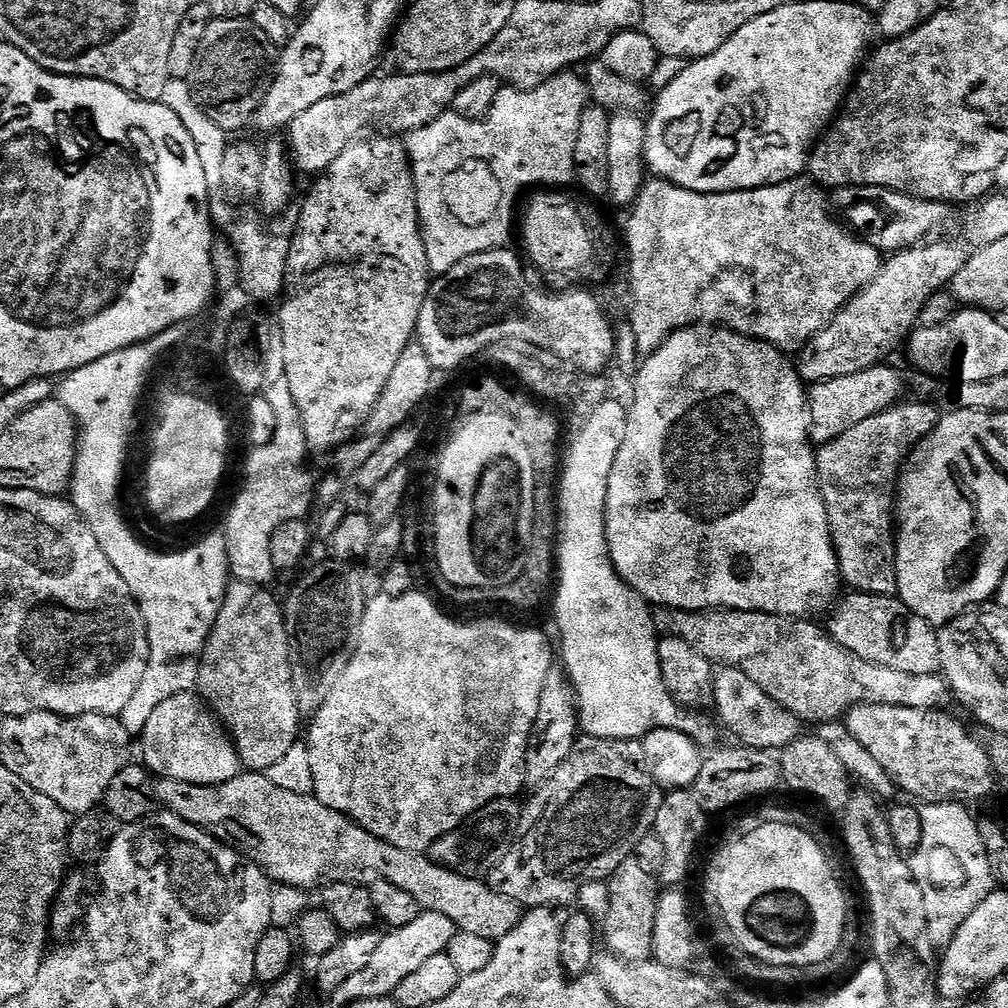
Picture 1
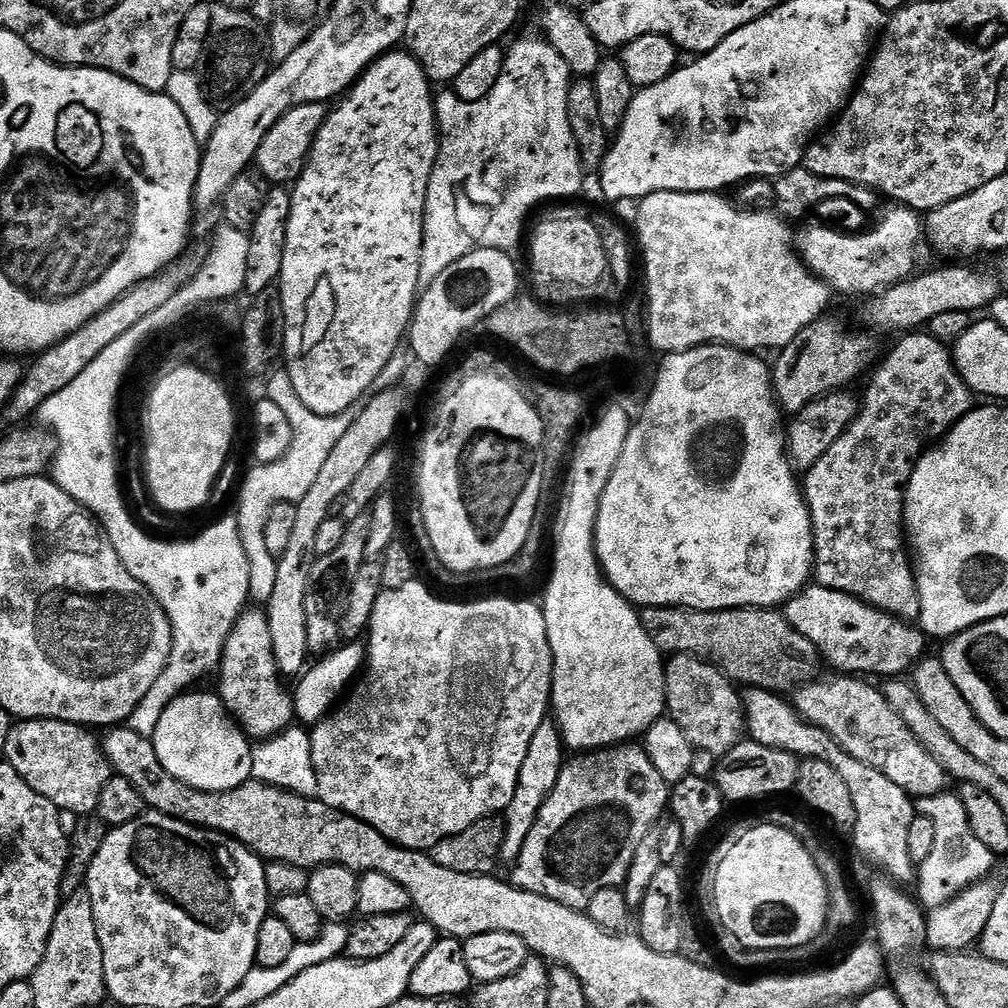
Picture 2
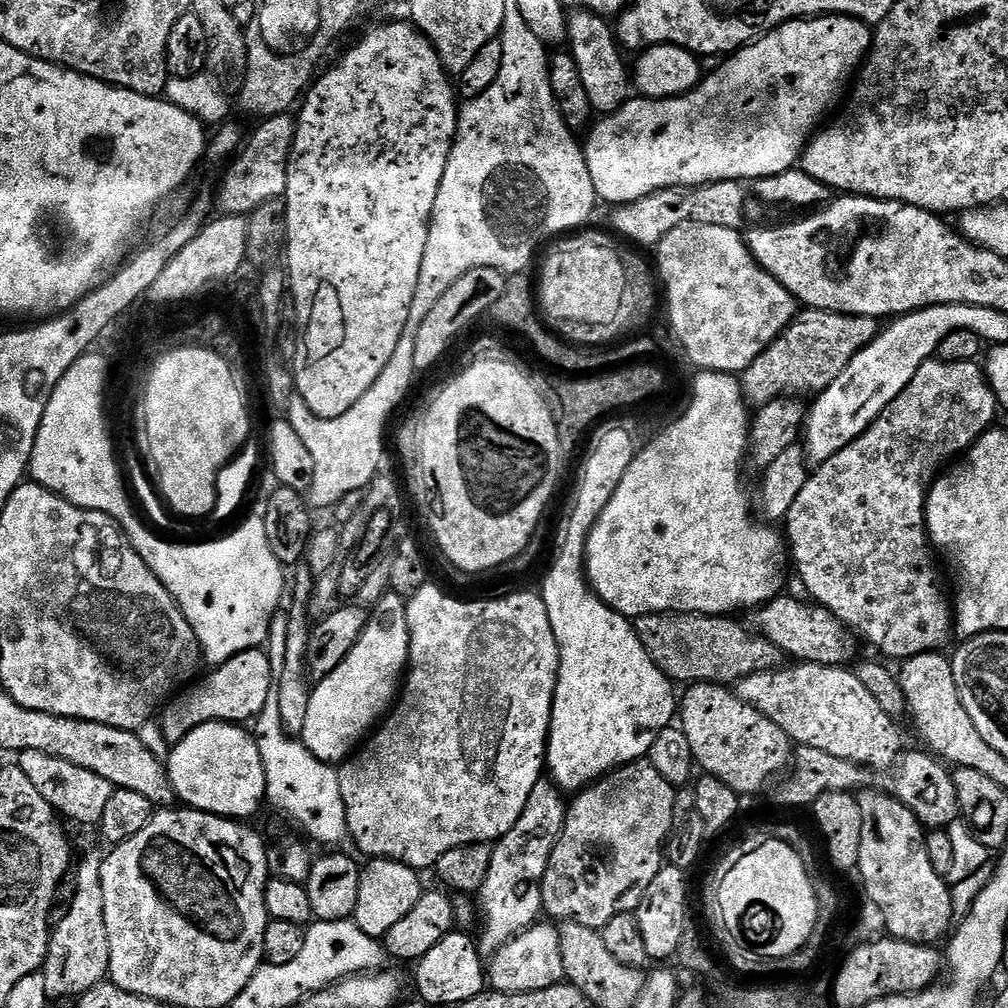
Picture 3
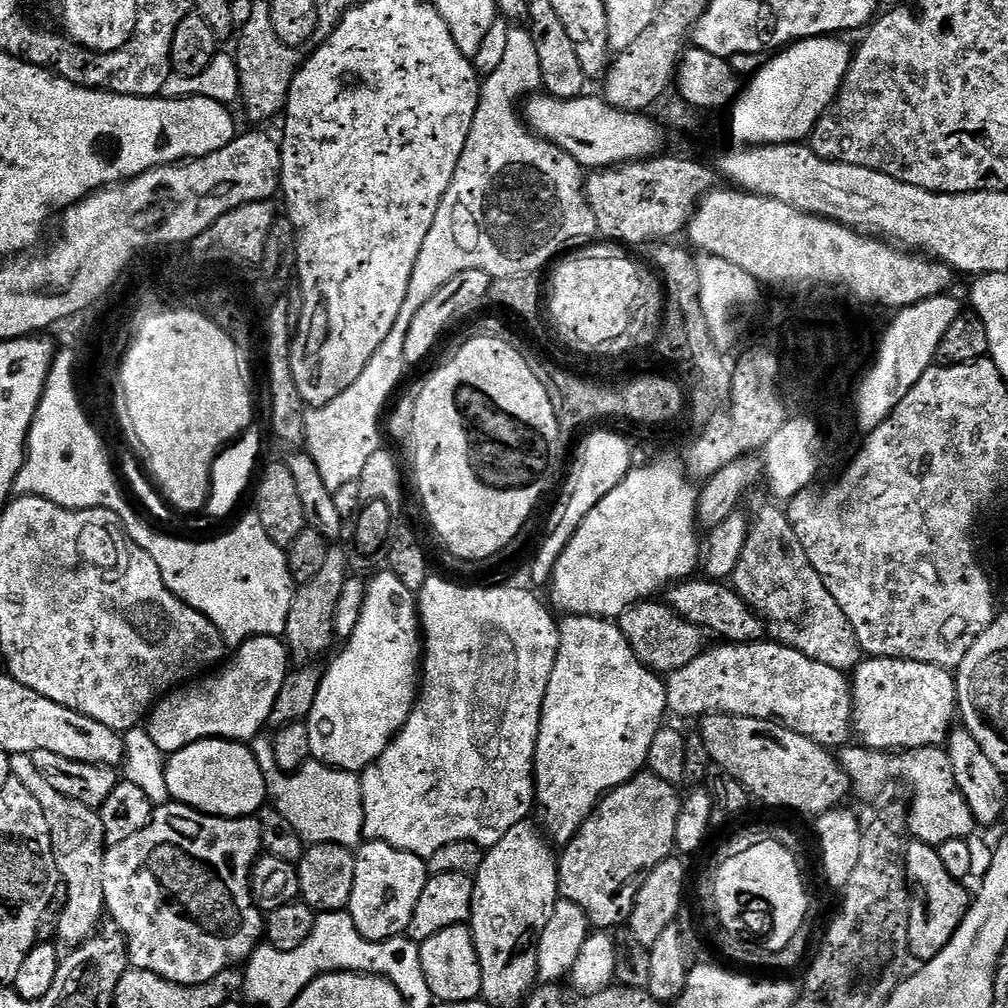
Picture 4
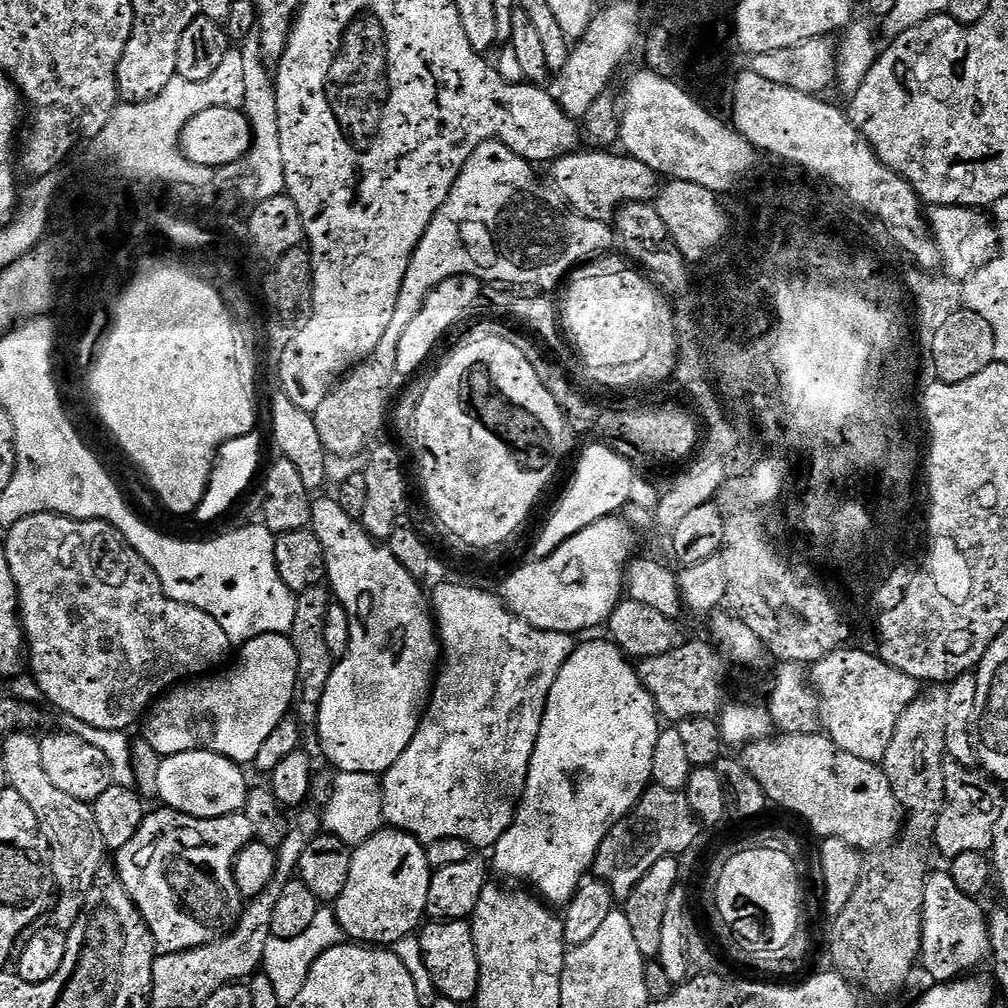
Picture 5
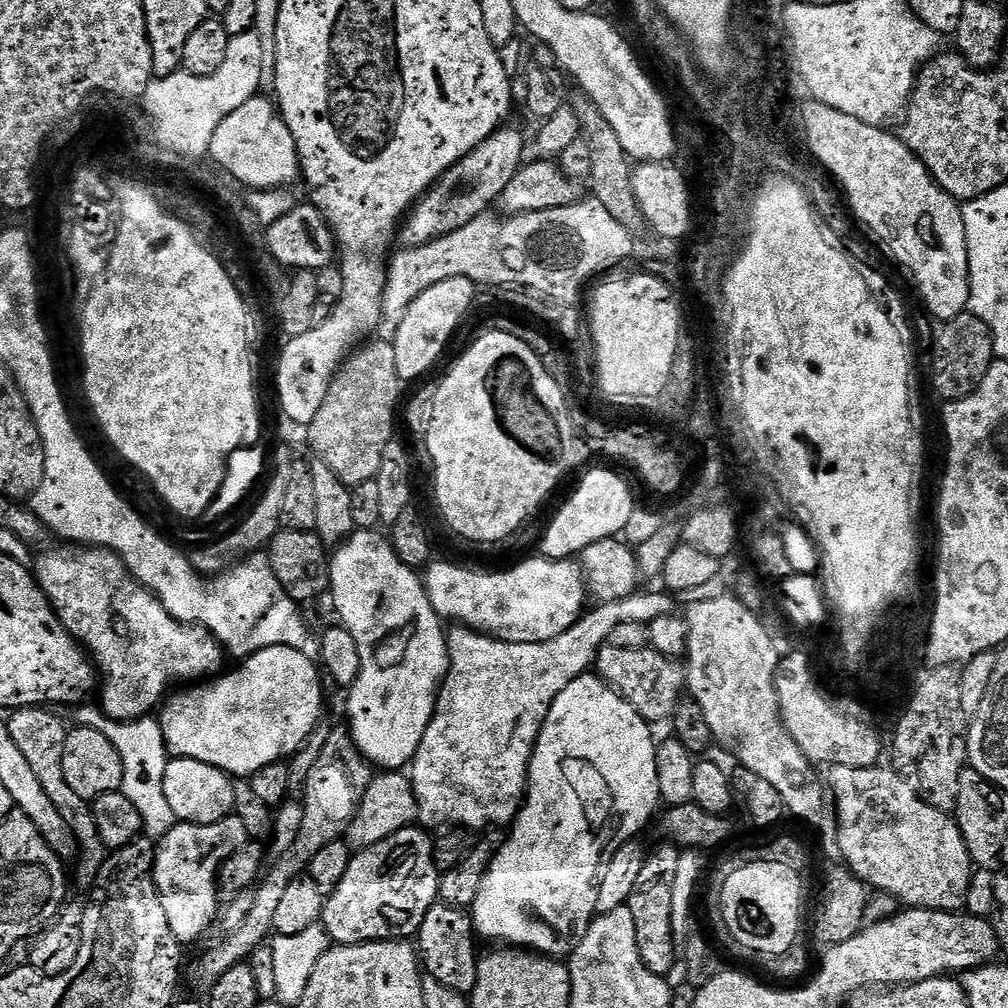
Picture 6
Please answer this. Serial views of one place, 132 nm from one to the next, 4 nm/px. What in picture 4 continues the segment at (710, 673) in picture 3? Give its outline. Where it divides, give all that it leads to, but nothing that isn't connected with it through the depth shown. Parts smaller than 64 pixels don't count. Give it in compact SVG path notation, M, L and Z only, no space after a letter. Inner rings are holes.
M641 602L628 608L618 618L622 634L630 642L634 654L657 674L667 674L674 670L682 670L682 666L694 662L706 651L704 644L705 629L697 624L686 622L677 612L672 611L667 603Z

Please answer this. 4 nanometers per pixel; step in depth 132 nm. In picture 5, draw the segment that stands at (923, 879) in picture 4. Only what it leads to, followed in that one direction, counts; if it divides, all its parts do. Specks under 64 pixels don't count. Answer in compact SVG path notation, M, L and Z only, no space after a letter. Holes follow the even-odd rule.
M950 874L929 875L924 895L924 925L920 943L919 963L928 971L928 976L936 984L946 984L959 980L971 968L987 961L990 956L988 918L985 909L980 909L981 901L974 896L962 894Z

